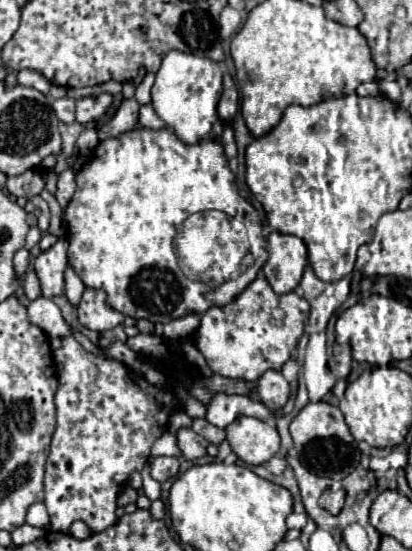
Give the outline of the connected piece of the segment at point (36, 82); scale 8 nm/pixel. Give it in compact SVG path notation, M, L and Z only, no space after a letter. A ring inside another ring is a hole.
M20 70L20 72L16 74L16 78L18 78L18 82L20 82L20 84L30 86L30 88L36 88L36 90L40 90L40 92L48 94L50 82L48 82L40 72L36 72L36 70Z

